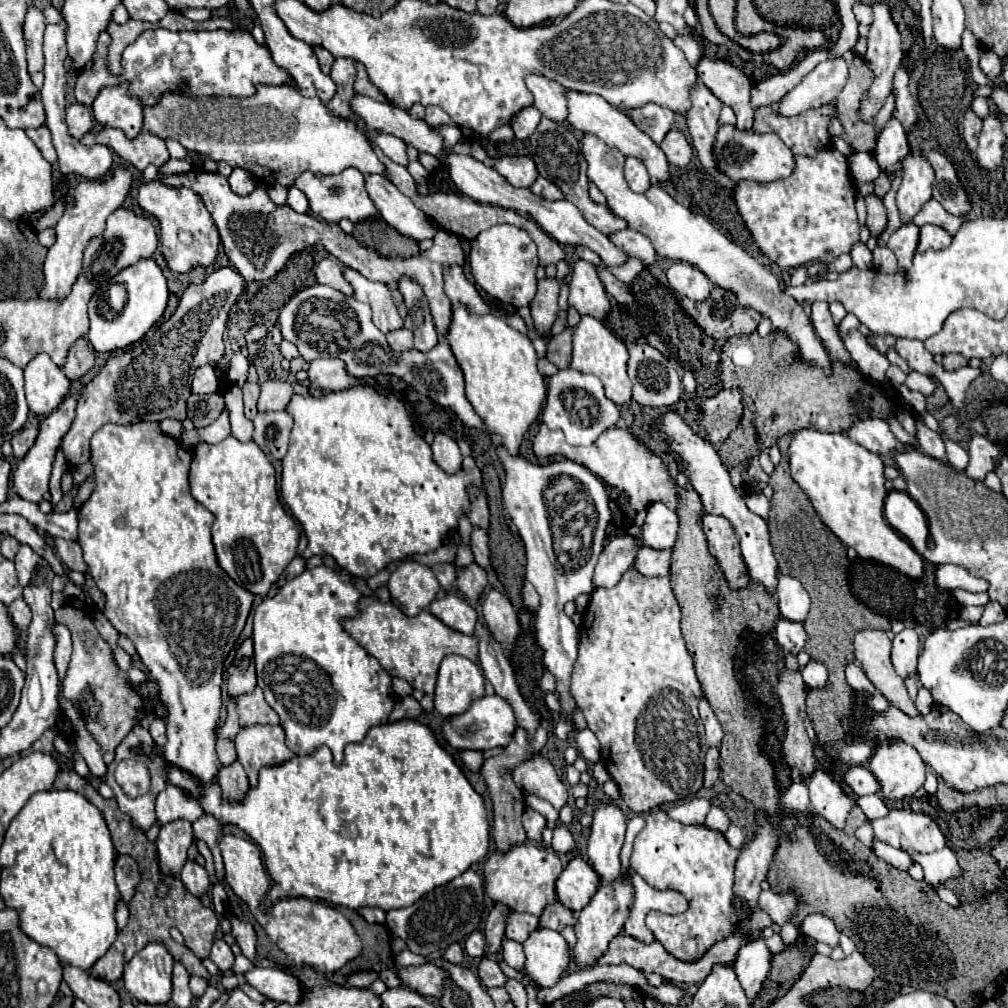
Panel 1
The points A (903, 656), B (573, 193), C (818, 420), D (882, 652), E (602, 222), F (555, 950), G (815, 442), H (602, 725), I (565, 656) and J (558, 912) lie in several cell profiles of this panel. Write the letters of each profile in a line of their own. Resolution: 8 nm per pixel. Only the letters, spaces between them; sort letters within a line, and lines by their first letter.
A
B E
C
D
F
G
H
I
J

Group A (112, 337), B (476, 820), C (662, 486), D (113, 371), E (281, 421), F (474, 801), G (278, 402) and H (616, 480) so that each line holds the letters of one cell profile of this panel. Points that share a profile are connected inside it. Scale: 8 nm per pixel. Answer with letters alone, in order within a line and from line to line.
A
B F
C H
D
E
G

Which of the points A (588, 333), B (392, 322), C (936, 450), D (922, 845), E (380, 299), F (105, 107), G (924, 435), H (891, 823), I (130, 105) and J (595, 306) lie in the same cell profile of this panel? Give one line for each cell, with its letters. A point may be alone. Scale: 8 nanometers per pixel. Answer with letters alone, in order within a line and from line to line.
A
B E
C G
D H
F I
J

